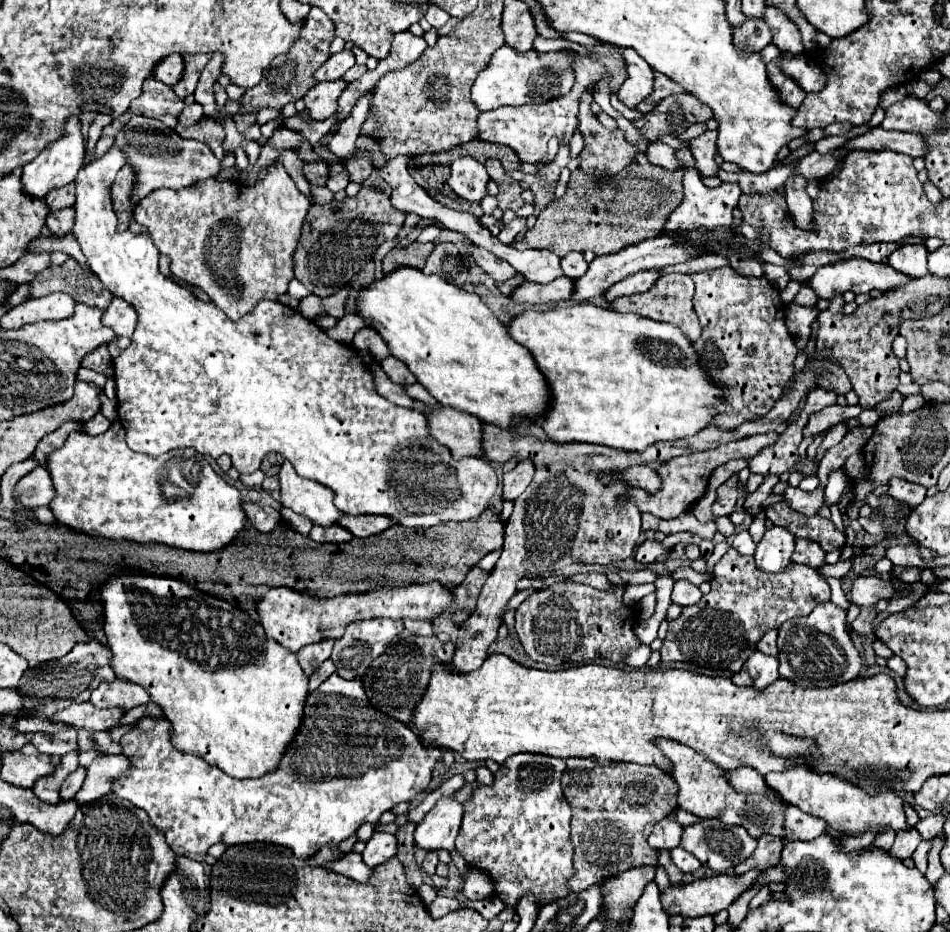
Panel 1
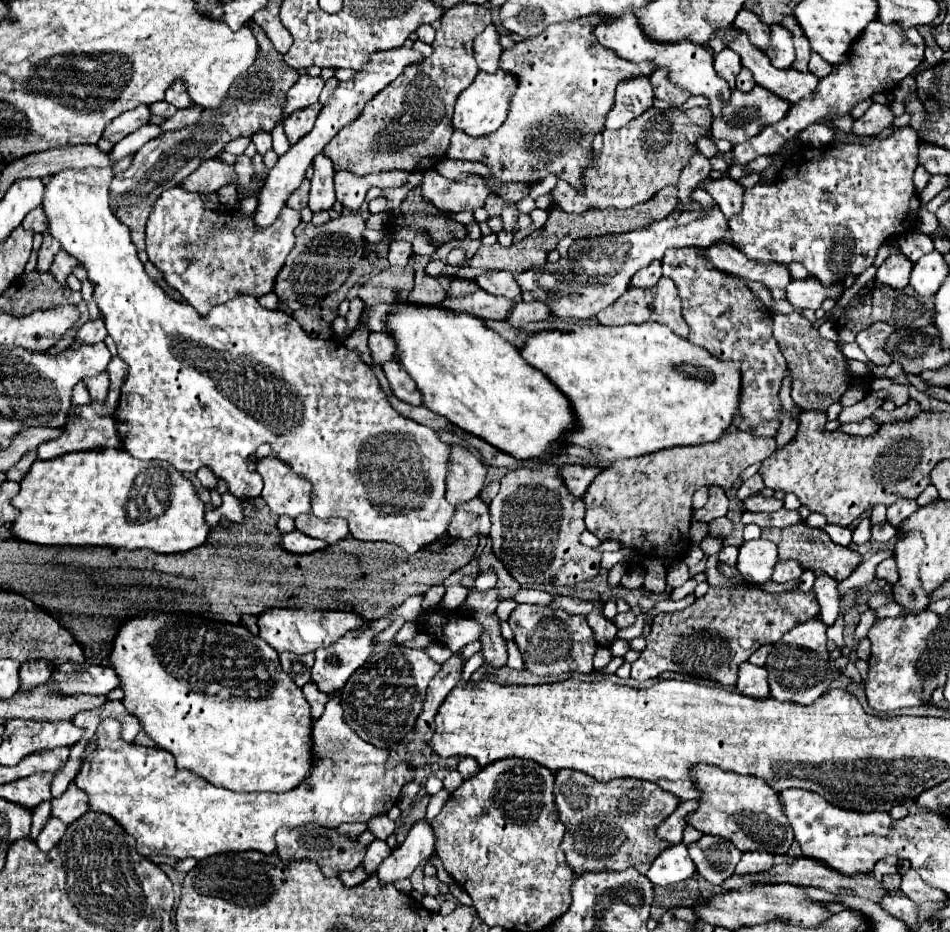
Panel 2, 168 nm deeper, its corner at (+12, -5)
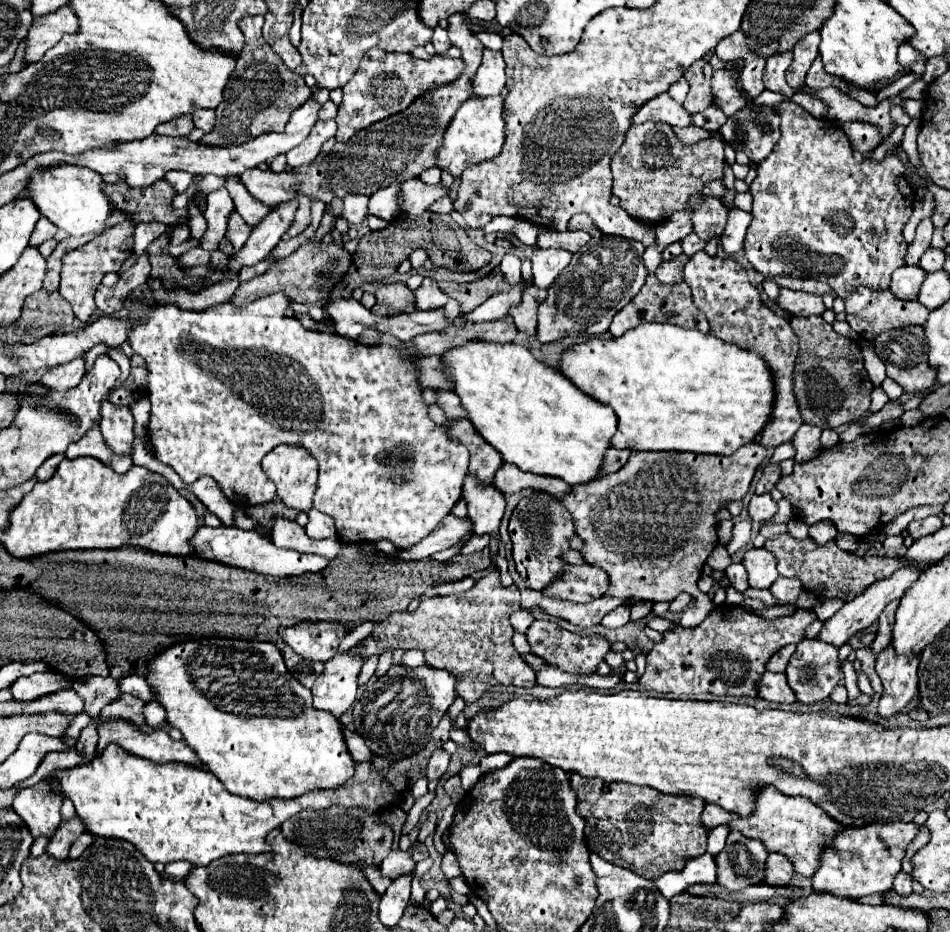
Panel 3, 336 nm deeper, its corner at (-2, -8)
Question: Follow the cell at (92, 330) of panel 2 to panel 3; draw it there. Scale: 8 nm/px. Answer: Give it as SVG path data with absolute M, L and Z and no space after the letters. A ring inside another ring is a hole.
M86 353L68 363L48 369L46 375L40 379L40 385L64 391L64 389L76 387L80 383L80 379L84 377L84 373L86 373Z

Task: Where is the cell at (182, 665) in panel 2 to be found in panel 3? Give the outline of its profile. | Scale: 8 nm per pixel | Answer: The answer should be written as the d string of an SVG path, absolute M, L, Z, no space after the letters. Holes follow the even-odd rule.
M202 637L202 639L190 639L190 641L180 641L174 643L170 647L166 647L164 651L160 651L158 655L154 655L148 661L148 673L146 673L146 681L152 687L154 699L166 709L166 723L170 727L176 727L182 735L184 735L184 743L198 755L198 759L202 761L202 765L212 771L222 785L240 797L248 797L248 799L256 799L256 801L266 801L272 797L278 799L294 799L300 797L308 791L314 789L332 789L332 787L340 787L344 785L344 781L348 781L354 775L354 761L352 755L344 743L344 737L340 733L340 723L338 719L328 713L328 711L320 711L312 705L312 693L310 689L306 689L304 685L300 685L290 671L286 669L284 657L280 653L280 649L274 643L264 643L264 641L244 641L244 639L220 639L220 637Z

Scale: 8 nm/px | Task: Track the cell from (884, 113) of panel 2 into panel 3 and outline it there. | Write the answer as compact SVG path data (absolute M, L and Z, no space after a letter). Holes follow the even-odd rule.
M850 123L848 127L844 127L844 131L846 131L846 137L850 139L850 143L856 149L860 149L862 153L872 151L882 139L880 129L870 123Z

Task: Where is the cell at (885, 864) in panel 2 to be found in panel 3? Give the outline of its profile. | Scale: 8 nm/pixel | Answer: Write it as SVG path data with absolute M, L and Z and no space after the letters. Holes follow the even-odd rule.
M900 871L896 877L894 877L894 887L892 887L896 893L900 895L908 895L912 893L912 877L904 871Z

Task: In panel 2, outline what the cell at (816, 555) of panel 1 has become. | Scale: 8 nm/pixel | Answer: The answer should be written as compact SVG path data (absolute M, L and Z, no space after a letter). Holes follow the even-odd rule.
M780 560L774 568L774 574L772 574L772 580L778 582L778 584L784 584L784 582L790 582L790 580L798 580L802 574L802 568L796 560Z

